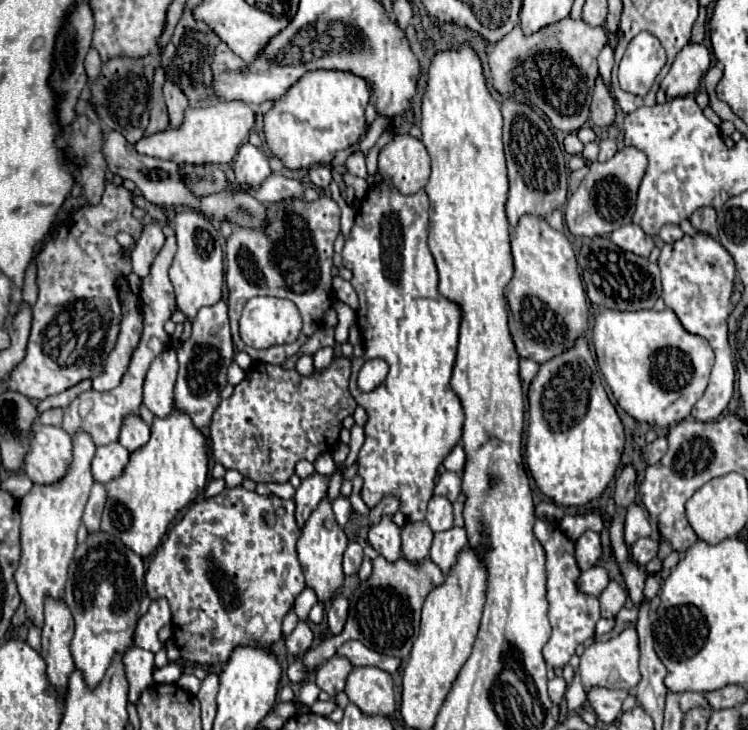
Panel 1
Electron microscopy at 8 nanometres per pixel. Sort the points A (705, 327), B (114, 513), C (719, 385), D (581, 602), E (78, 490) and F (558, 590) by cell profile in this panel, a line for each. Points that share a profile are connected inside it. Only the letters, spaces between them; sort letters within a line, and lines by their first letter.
A C
B
D F
E

